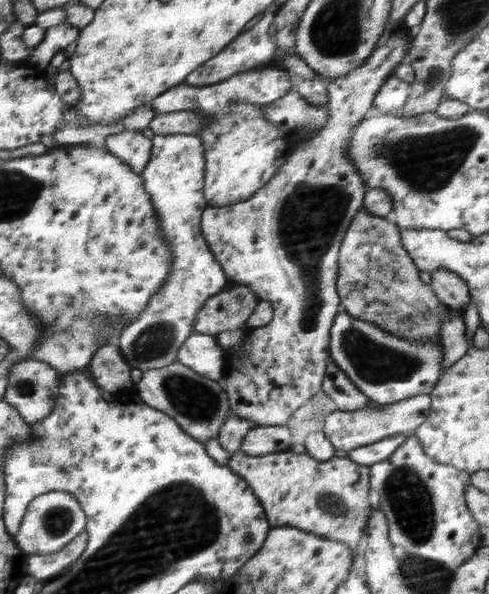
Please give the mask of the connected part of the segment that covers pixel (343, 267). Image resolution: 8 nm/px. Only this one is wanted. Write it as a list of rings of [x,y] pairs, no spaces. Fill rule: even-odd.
[[[360,208],[340,246],[336,288],[341,305],[345,313],[373,323],[395,337],[442,343],[441,323],[452,310],[435,295],[430,285],[419,281],[419,271],[401,245],[401,235],[397,223]]]

